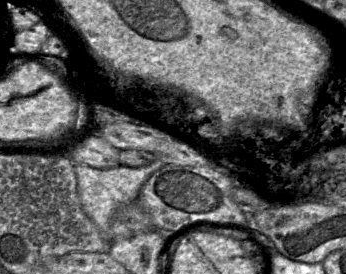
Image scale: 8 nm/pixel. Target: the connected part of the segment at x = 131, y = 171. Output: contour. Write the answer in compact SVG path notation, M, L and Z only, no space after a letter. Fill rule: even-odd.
M155 159L152 163L141 167L118 165L110 169L97 169L85 164L74 164L77 178L78 195L86 215L97 226L102 238L111 244L111 225L114 213L131 202L135 202L142 185L150 176L163 167L162 161Z

